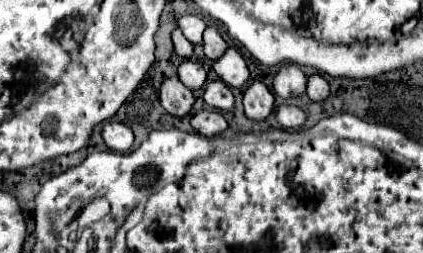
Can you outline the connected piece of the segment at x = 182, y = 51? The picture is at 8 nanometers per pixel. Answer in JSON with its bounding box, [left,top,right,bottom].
[171,29,193,57]

